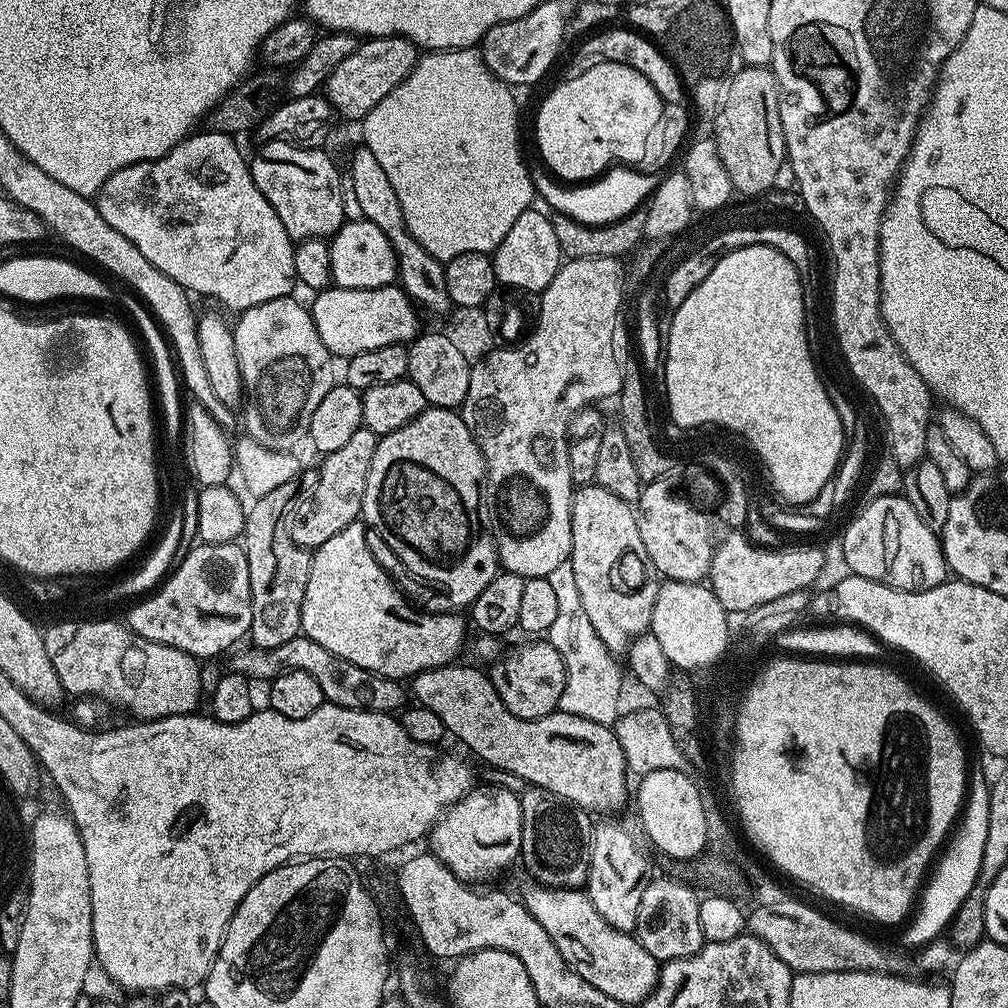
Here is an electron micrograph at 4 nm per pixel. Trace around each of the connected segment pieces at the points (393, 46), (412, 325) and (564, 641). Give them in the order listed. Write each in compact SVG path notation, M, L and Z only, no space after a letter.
M373 36L365 39L356 47L354 54L350 54L350 58L343 60L339 66L334 66L326 85L326 98L339 115L341 112L348 120L363 121L364 116L370 114L370 110L374 110L374 106L378 106L386 94L390 94L390 90L398 87L416 69L417 59L416 45L404 36Z
M395 283L381 288L363 288L362 290L329 286L317 291L315 296L316 301L310 304L312 321L318 330L318 338L322 338L322 346L326 346L326 350L336 358L362 354L362 350L378 350L378 346L407 345L416 339L422 328L420 325L421 313L418 311L417 305L404 293L403 288Z
M569 560L559 565L547 578L558 600L558 607L557 617L546 636L549 643L562 654L567 670L567 685L559 699L559 711L577 714L578 717L589 718L602 725L613 725L622 712L622 674L619 661L606 650L605 643L598 637L597 630L591 625L590 618L583 609L572 562Z

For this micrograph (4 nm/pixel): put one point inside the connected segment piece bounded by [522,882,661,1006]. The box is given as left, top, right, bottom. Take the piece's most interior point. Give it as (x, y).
(613, 961)

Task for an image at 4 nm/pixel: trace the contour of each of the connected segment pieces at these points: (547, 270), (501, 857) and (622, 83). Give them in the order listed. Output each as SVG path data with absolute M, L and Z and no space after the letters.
M539 207L527 208L518 214L514 226L510 226L506 238L491 253L497 285L508 288L521 288L524 292L539 294L558 274L562 263L562 253L558 246L558 237L554 235L551 215L547 211L539 212Z
M480 786L473 787L472 791L467 792L457 804L449 806L448 811L436 821L436 825L432 827L432 831L430 833L430 841L432 840L430 851L432 855L438 857L438 859L440 859L440 861L442 861L442 863L444 863L458 879L465 882L476 882L472 880L492 880L499 874L499 872L506 871L512 863L515 865L520 859L520 847L522 846L522 806L520 805L519 795L506 788L491 786L481 787L482 788L480 788Z
M593 62L586 74L564 78L541 102L534 144L544 144L544 156L564 176L588 176L618 158L633 164L644 159L646 138L658 123L661 107L659 94L638 70L614 62Z

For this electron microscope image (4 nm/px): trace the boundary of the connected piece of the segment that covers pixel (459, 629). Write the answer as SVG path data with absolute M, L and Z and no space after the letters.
M357 522L346 526L346 530L338 530L338 534L334 534L334 538L329 538L327 542L322 542L322 546L318 546L312 552L310 582L306 582L306 598L302 598L302 622L300 623L300 627L303 635L310 637L314 642L318 642L318 646L326 646L326 650L330 650L330 654L338 654L342 658L346 658L346 662L354 662L354 666L362 666L366 670L376 672L379 676L389 676L391 680L403 681L405 678L418 675L419 672L425 672L431 668L444 668L447 664L453 663L459 657L456 655L463 648L465 651L466 648L466 640L464 644L465 617L463 620L460 617L463 615L457 614L452 610L443 610L444 612L419 612L418 609L411 608L408 605L407 598L396 589L395 582L384 573L383 566L376 561L376 556L372 553L371 546L368 545L367 535L369 536L369 533L366 531L365 525Z

